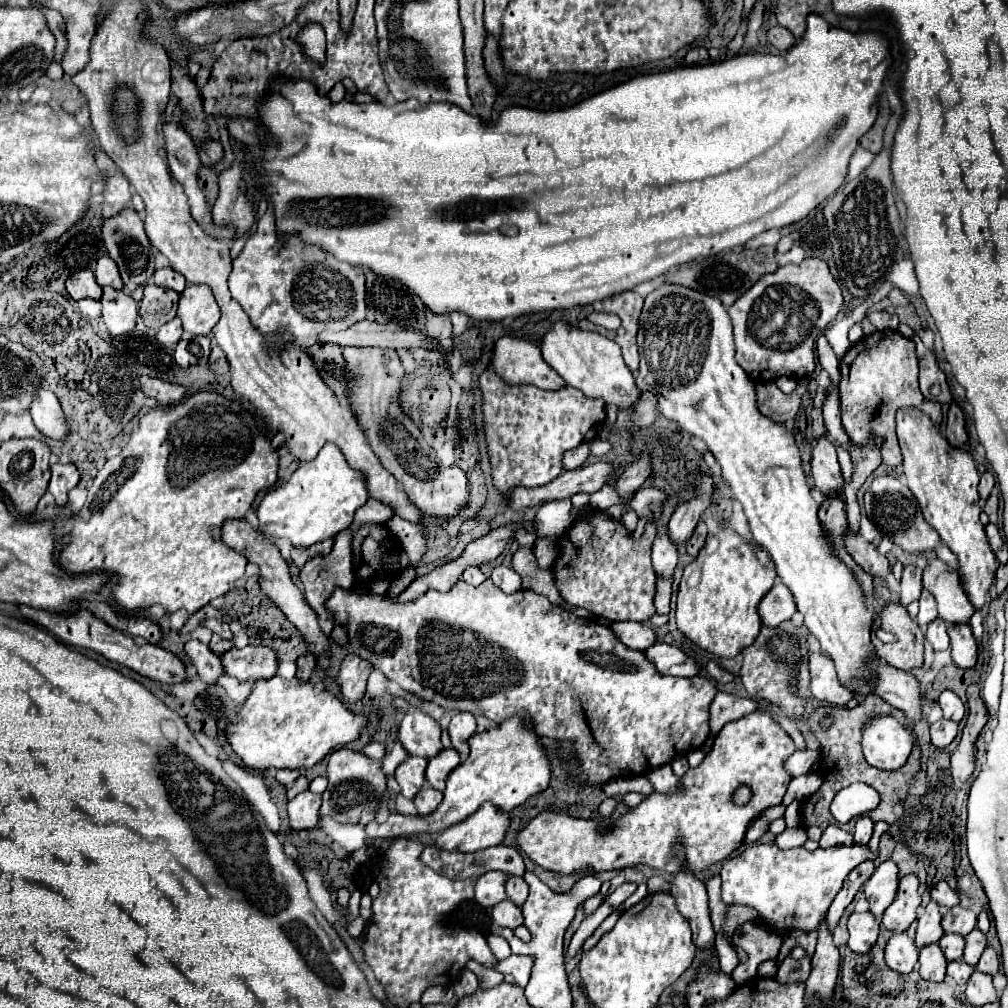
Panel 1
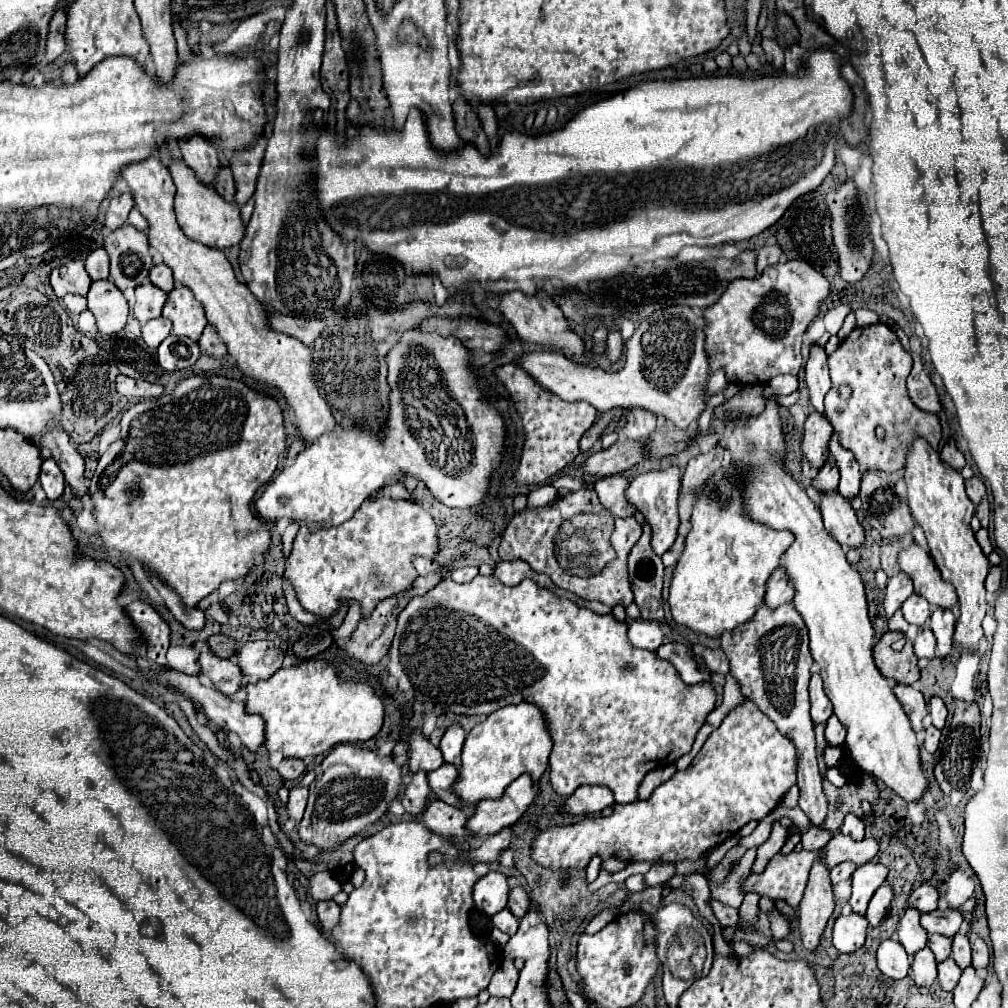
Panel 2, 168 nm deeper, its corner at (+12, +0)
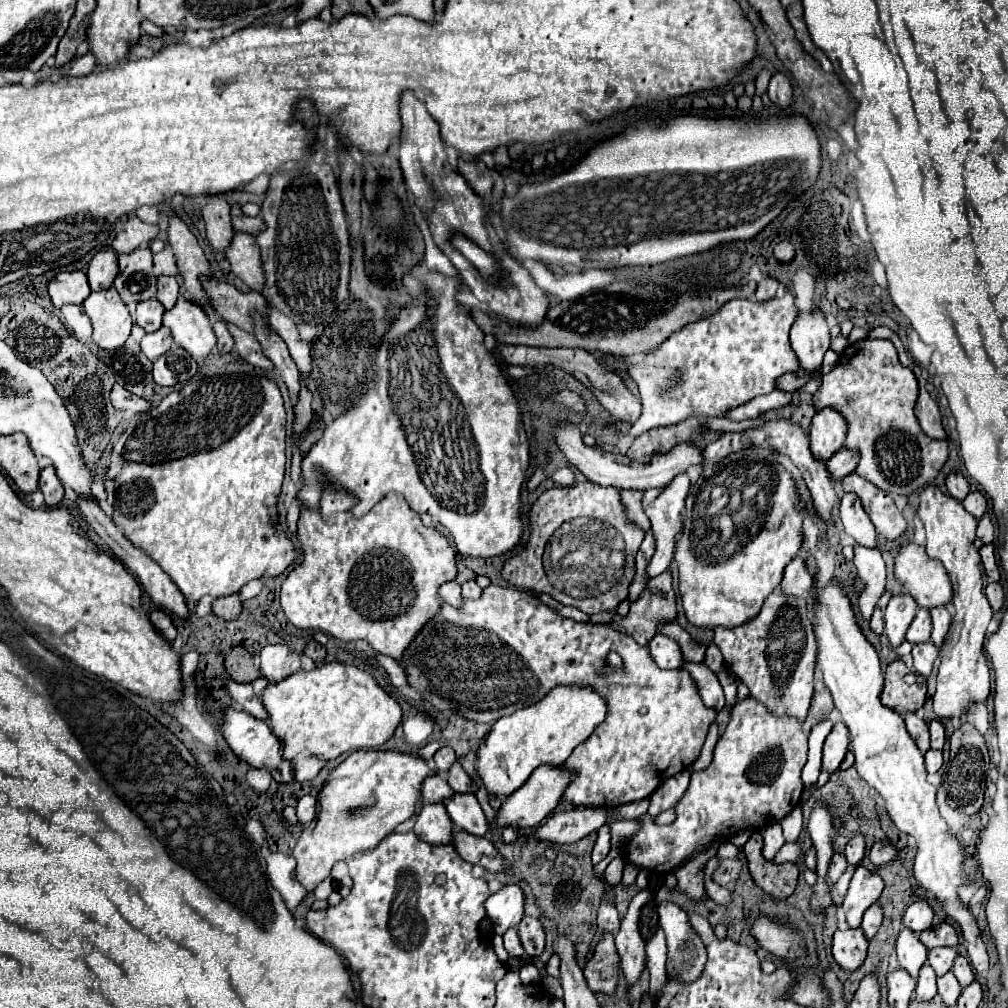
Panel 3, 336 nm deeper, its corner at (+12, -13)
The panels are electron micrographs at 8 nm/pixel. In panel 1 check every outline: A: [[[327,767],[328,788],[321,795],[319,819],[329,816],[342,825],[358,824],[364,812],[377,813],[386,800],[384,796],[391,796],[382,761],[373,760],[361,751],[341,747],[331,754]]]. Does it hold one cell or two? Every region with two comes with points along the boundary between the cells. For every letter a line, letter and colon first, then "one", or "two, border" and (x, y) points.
A: one

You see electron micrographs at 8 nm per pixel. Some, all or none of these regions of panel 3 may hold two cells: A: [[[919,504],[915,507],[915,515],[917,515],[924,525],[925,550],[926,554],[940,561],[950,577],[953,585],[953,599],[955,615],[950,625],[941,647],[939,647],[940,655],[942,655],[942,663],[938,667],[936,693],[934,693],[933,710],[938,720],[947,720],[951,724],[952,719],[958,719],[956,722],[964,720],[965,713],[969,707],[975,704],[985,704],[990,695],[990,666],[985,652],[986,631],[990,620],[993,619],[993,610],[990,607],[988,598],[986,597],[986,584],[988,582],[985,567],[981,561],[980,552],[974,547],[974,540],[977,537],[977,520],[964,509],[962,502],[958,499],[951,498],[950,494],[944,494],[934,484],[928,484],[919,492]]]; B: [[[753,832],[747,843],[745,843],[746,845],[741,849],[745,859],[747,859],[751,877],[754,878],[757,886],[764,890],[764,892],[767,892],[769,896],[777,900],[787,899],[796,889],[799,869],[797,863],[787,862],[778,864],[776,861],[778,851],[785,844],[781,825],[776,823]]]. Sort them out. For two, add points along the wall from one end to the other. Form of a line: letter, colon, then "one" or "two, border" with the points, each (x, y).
A: one
B: two, border (759, 831), (762, 837), (763, 855), (768, 860), (775, 860)

